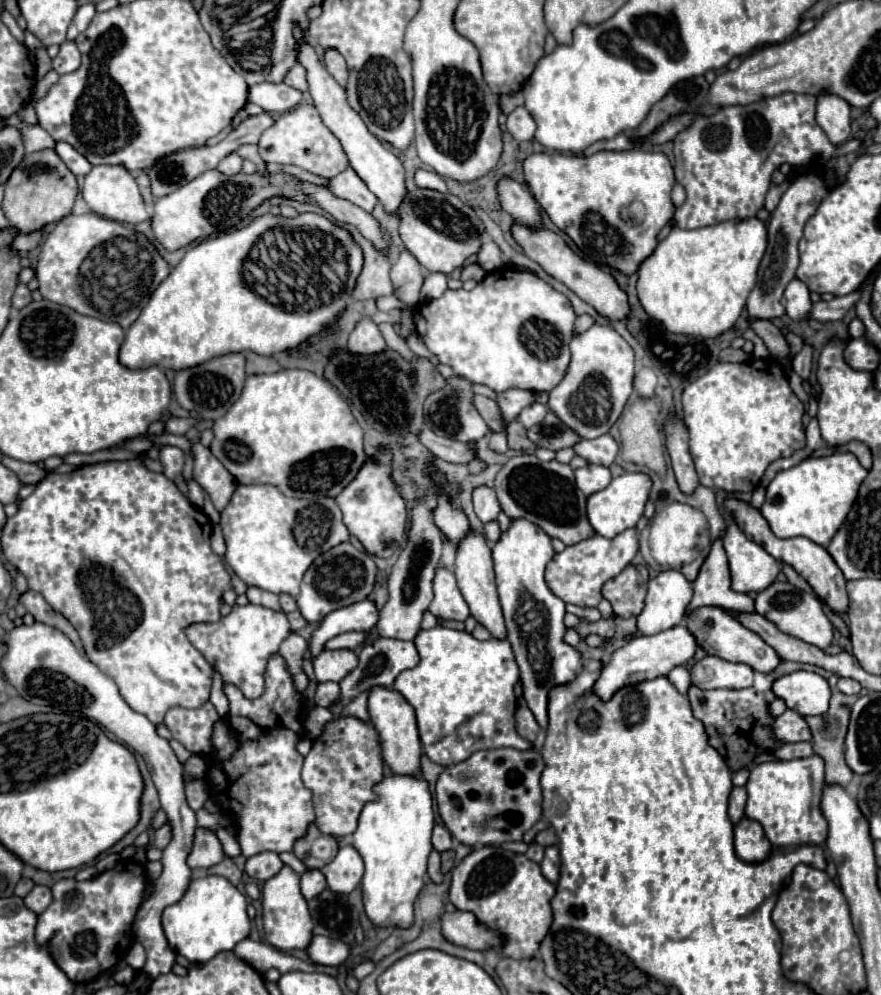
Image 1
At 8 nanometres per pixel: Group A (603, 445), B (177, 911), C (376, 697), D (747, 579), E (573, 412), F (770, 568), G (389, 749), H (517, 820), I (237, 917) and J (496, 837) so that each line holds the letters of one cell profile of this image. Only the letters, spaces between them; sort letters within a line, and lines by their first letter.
A
B I
C G
D F
E
H J

